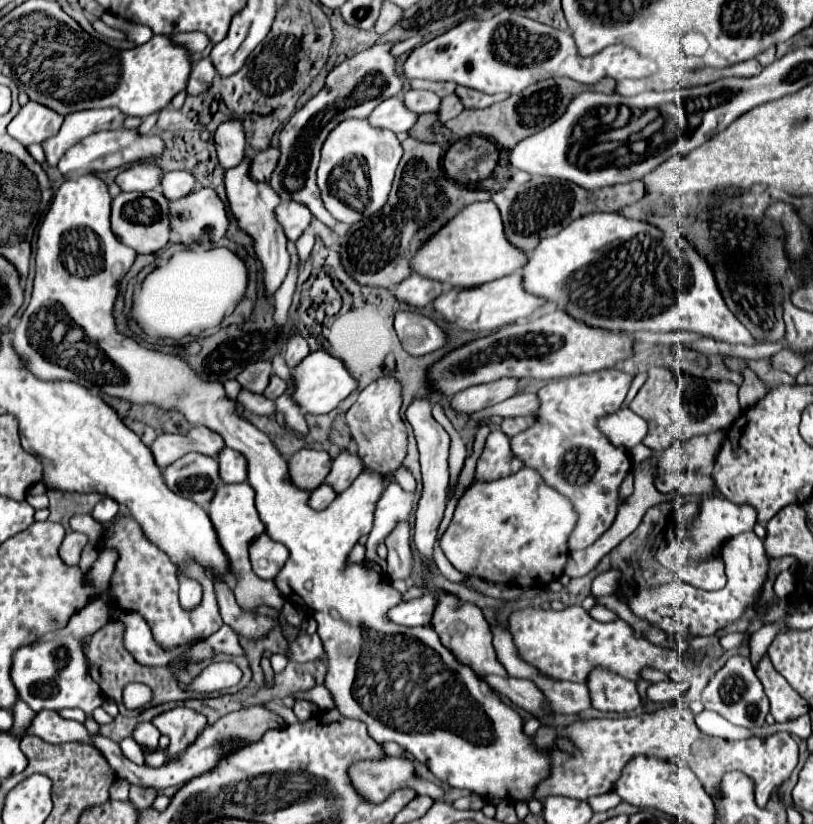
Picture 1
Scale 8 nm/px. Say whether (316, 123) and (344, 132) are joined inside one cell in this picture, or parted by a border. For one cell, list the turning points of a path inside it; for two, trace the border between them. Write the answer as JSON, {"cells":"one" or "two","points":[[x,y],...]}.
{"cells":"two","points":[[317,181],[316,170],[320,163],[320,152],[325,139],[336,127],[336,124],[349,117],[368,118]]}

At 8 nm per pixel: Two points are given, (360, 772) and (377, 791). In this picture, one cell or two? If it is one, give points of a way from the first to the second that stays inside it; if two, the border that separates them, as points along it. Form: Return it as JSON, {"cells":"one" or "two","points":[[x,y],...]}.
{"cells":"one","points":[[368,782]]}

